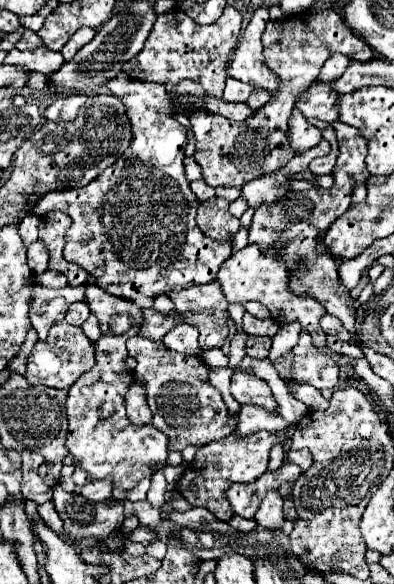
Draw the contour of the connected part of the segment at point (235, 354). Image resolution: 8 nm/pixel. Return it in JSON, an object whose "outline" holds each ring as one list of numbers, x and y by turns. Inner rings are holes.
{"outline":[[240,328,240,332,234,334,234,338,232,338,232,342,230,342,230,366,232,366,232,368,236,368,236,366,240,364,240,358,246,356,244,344,246,344,246,336,242,334,242,328]]}

